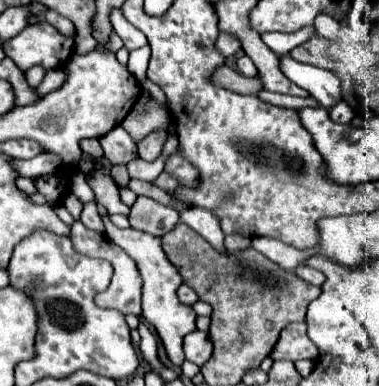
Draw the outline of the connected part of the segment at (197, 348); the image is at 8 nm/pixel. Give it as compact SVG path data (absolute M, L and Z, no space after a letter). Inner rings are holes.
M195 330L195 332L185 336L183 350L185 350L187 360L195 362L197 366L203 366L211 358L211 354L213 354L213 344L211 344L207 332Z

